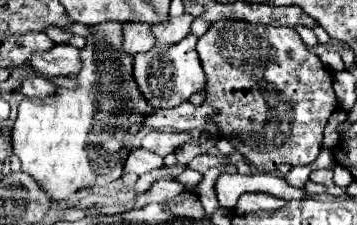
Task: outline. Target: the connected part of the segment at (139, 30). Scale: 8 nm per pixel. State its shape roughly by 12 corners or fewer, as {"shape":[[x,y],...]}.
{"shape":[[125,24],[123,50],[147,52],[155,46],[151,24]]}

